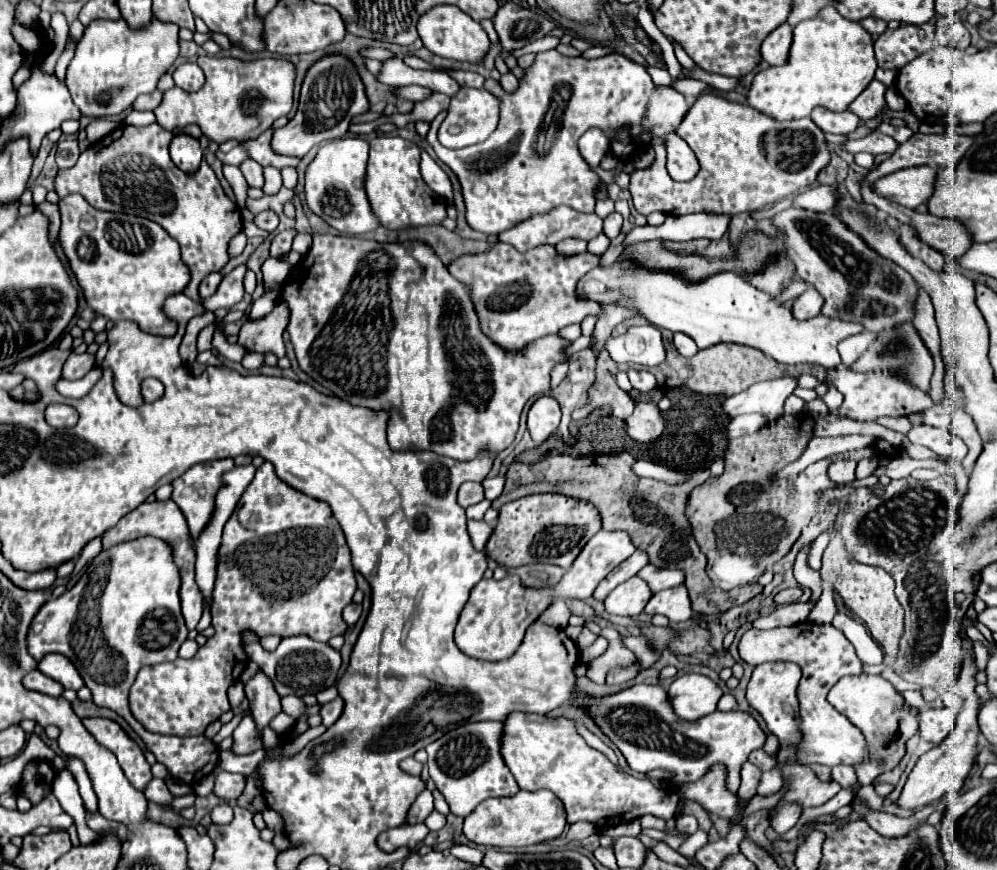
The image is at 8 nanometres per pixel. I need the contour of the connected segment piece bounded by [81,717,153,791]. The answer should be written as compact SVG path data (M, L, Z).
M85 717L81 721L85 723L85 729L95 737L95 741L117 757L125 777L133 783L133 787L145 791L153 779L151 765L147 763L141 747L121 729L121 725L105 717Z

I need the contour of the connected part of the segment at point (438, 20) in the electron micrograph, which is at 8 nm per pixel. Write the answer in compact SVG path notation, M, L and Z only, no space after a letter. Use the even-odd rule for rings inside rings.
M437 5L437 7L429 9L429 13L421 15L421 19L417 23L417 31L419 31L423 45L431 53L445 57L445 59L455 59L455 61L481 63L487 57L489 45L491 45L485 29L479 23L475 23L467 13L457 9L455 5Z

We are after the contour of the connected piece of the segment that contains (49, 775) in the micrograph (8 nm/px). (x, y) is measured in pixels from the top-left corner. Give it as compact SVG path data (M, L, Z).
M31 759L21 773L19 781L19 791L23 797L27 797L33 805L41 803L51 791L53 791L53 781L57 777L57 771L53 769L51 763L47 761L37 761Z

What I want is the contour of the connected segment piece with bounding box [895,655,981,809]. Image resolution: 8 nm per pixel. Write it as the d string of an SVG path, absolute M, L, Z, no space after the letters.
M967 655L963 661L963 669L959 673L959 679L957 679L957 691L965 701L963 701L963 707L957 715L957 723L953 727L953 733L941 745L933 747L931 751L927 751L925 755L919 757L917 765L913 767L913 771L907 777L907 783L901 791L895 807L899 807L899 809L917 809L919 807L921 809L933 801L939 801L947 791L951 791L951 789L959 791L963 787L963 781L965 781L965 777L967 777L967 773L969 773L969 769L979 753L977 745L981 741L981 737L979 737L981 733L979 733L979 725L977 725L979 697L975 693L975 673L977 673L975 663L973 663L971 655Z

